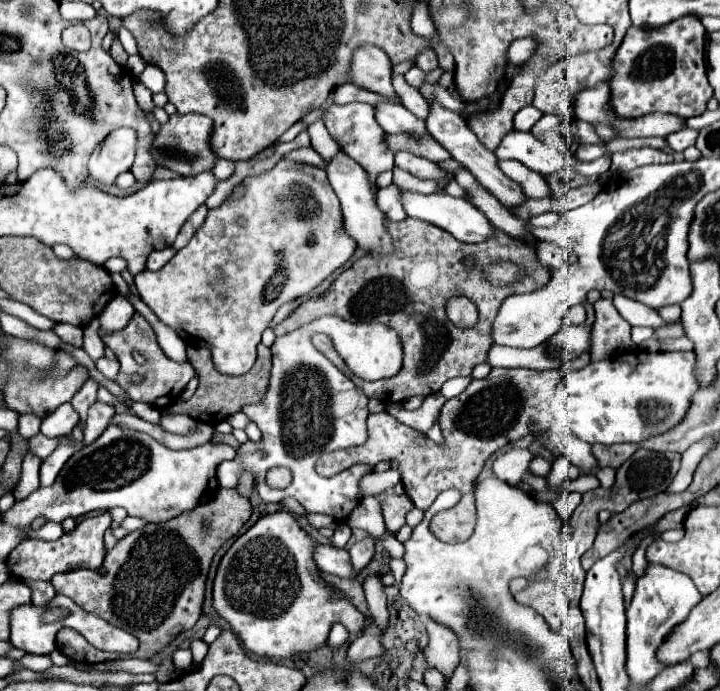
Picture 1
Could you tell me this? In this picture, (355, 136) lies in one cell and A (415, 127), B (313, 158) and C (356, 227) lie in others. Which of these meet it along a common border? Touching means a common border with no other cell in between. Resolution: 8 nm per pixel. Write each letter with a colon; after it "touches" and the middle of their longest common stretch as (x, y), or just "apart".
A: touches (378, 121)
B: apart
C: touches (362, 168)

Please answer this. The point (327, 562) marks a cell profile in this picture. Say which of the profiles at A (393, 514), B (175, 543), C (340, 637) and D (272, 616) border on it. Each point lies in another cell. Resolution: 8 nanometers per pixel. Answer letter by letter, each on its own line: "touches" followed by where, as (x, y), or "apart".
A: apart
B: apart
C: apart
D: touches (314, 559)

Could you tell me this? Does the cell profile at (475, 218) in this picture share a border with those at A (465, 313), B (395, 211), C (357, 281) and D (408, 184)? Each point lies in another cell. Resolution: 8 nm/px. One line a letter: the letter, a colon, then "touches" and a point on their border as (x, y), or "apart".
A: apart
B: touches (402, 204)
C: touches (450, 233)
D: touches (418, 193)

